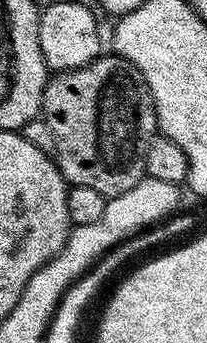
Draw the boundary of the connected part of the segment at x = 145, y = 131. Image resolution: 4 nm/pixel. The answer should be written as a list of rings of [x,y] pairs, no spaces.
[[[101,56],[77,70],[56,72],[44,85],[40,114],[54,134],[54,161],[68,186],[95,188],[104,198],[130,192],[146,176],[146,148],[158,133],[152,93],[125,58]]]

